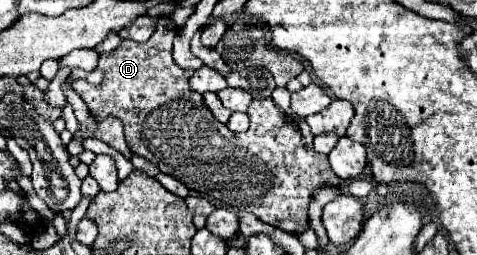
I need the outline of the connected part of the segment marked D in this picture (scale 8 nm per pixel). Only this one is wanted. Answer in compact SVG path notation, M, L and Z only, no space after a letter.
M159 23L149 41L137 43L133 39L123 39L117 49L111 53L101 53L99 69L103 71L103 83L91 85L85 79L77 79L73 89L87 103L89 111L97 117L115 117L125 127L125 139L133 153L145 157L153 165L159 167L161 173L175 177L185 187L199 191L201 195L215 197L235 211L249 211L257 215L257 219L281 227L287 233L303 233L307 223L307 209L313 191L321 183L339 185L339 177L329 167L327 155L319 155L315 151L307 151L301 141L301 131L297 123L285 119L283 113L275 107L273 99L255 99L249 107L251 127L245 133L233 133L227 125L215 121L213 113L203 103L203 97L189 89L191 69L181 69L171 55L175 25Z

